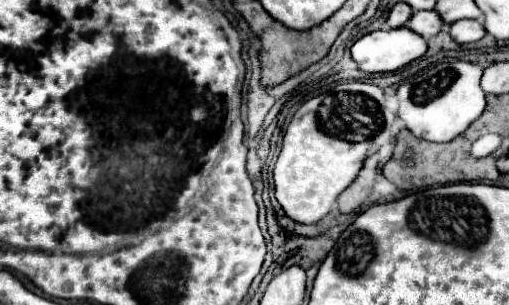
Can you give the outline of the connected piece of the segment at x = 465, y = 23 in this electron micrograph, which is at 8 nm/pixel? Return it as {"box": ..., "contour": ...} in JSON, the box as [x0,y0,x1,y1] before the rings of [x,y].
{"box":[450,20,486,44],"contour":[[[458,20],[458,22],[450,24],[450,36],[458,44],[478,42],[480,38],[484,38],[484,34],[486,34],[486,30],[478,20]]]}

